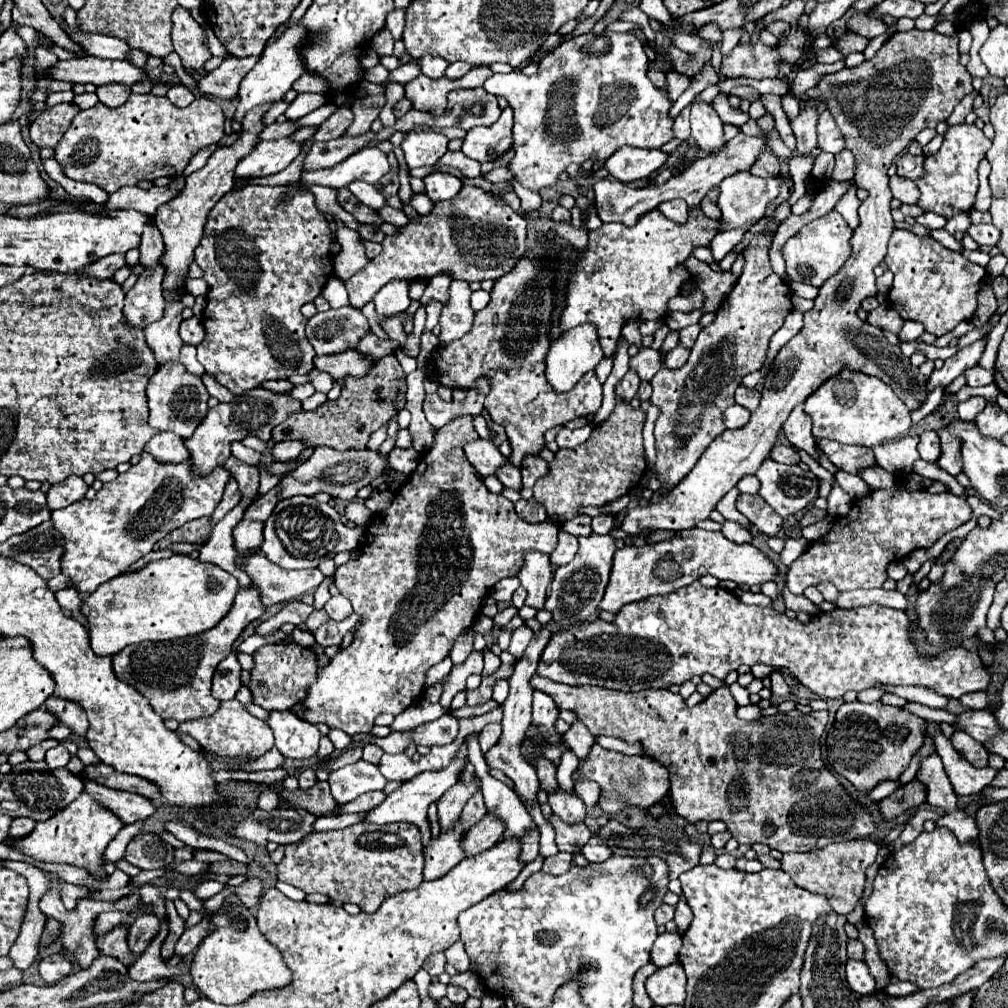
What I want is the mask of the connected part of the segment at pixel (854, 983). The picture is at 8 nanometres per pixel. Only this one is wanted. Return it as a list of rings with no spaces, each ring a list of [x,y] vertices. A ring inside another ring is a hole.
[[[849,959],[847,961],[847,981],[849,981],[849,987],[855,991],[855,993],[871,993],[875,991],[875,979],[871,977],[865,961],[853,961]]]

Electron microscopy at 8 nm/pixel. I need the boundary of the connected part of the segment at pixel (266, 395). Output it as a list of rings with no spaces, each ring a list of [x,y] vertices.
[[[251,389],[243,395],[237,395],[233,403],[219,403],[217,407],[209,409],[203,423],[195,429],[191,439],[185,441],[185,447],[189,449],[189,455],[191,455],[189,457],[191,473],[209,475],[215,467],[223,467],[231,453],[231,443],[237,439],[255,435],[263,441],[269,441],[271,429],[299,409],[301,409],[301,403],[297,403],[297,399],[291,399],[287,395],[275,395],[275,393],[271,395],[271,391],[265,391],[265,389]]]

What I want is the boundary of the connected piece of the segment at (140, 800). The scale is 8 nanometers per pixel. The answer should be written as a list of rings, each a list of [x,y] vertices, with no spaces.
[[[81,777],[81,781],[85,785],[85,793],[89,793],[95,801],[99,801],[105,809],[115,813],[125,825],[135,823],[139,819],[147,819],[149,815],[155,813],[153,803],[137,793],[123,793],[117,789],[109,789],[85,777]]]

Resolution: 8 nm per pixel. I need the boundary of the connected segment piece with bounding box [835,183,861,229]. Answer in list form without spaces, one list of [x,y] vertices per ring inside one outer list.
[[[851,183],[849,189],[847,189],[847,193],[845,193],[845,195],[837,201],[837,205],[835,205],[835,211],[843,215],[843,219],[847,221],[847,225],[849,225],[851,229],[857,227],[857,223],[859,223],[859,217],[857,217],[859,205],[861,205],[861,201],[857,199],[857,187]]]

